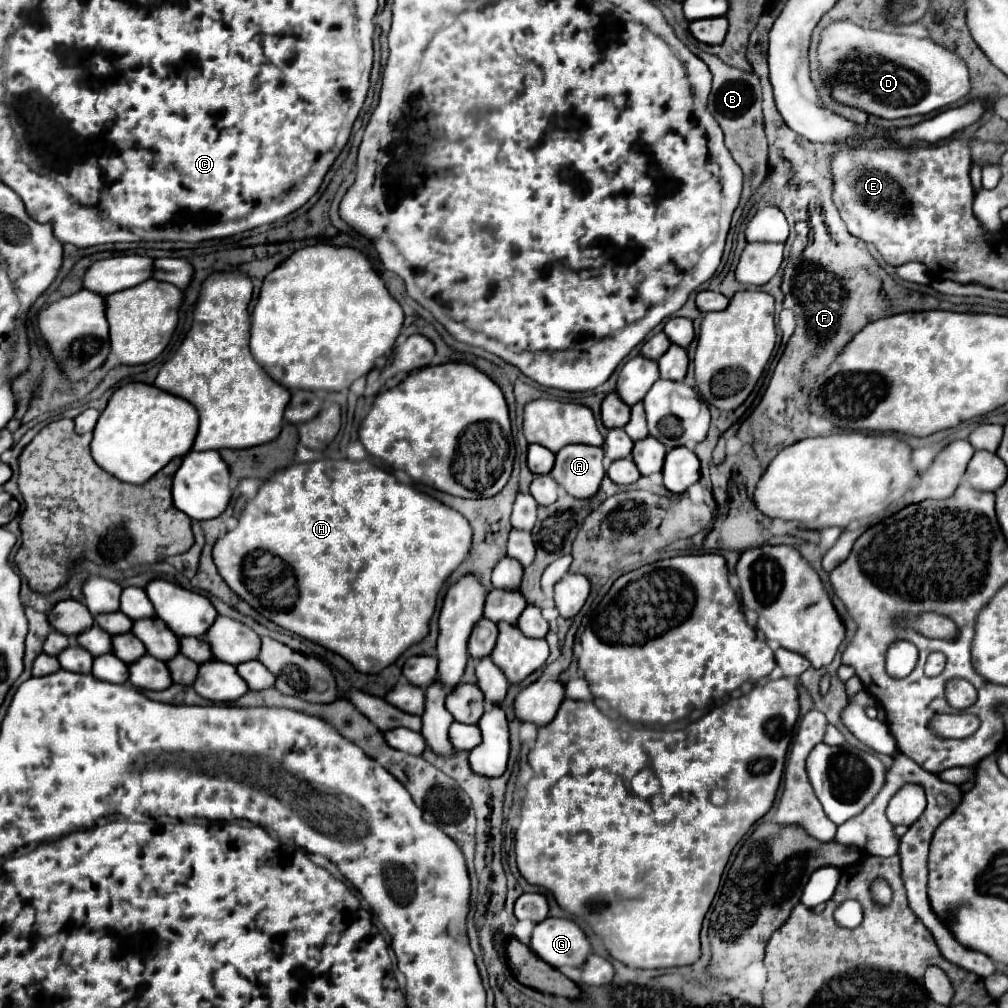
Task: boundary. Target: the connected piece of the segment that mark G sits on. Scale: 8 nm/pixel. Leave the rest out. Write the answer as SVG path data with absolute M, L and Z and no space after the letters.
M547 918L535 924L529 946L541 960L555 968L581 968L591 952L581 928L565 918Z

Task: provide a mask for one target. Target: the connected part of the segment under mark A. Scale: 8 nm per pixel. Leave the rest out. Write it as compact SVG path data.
M587 444L563 446L555 454L551 476L575 498L591 498L605 474L603 448Z

